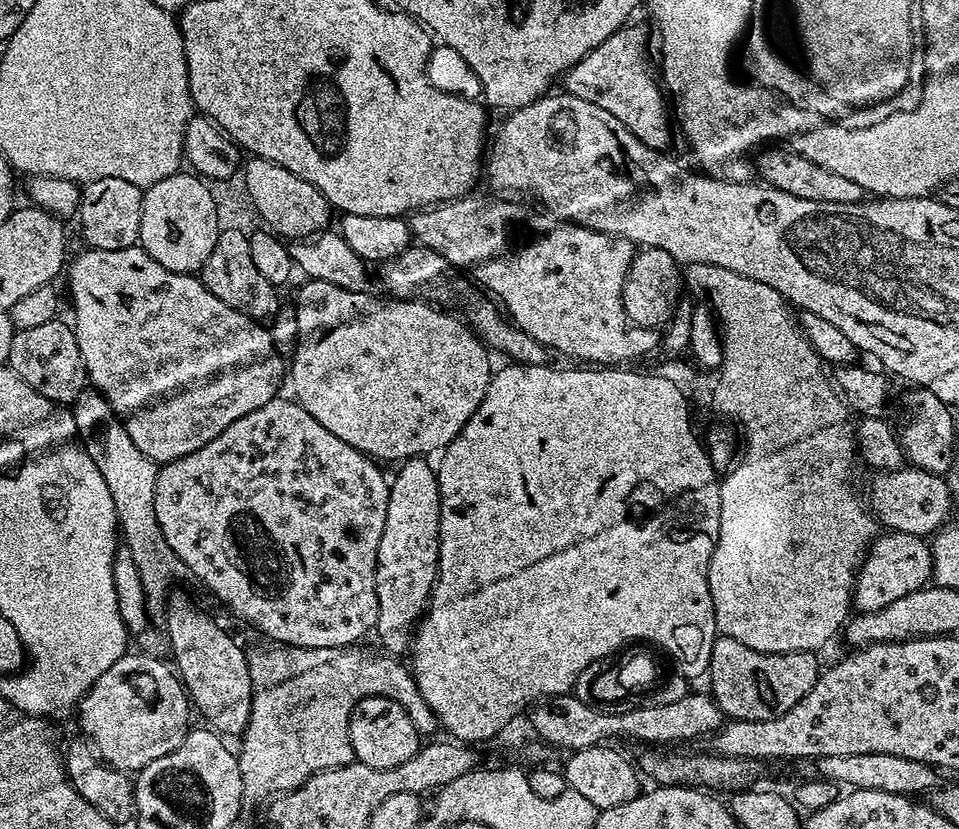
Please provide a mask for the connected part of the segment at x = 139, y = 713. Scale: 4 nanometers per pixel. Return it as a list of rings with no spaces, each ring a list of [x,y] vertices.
[[[125,651],[124,656],[118,658],[118,662],[114,662],[114,666],[102,674],[102,678],[98,678],[78,705],[80,728],[85,732],[81,733],[107,763],[129,774],[139,772],[154,762],[154,758],[162,758],[162,754],[170,754],[170,750],[177,748],[190,731],[188,693],[184,691],[184,682],[174,671],[173,665],[168,662],[163,664],[156,656],[143,656],[140,652],[132,651]]]

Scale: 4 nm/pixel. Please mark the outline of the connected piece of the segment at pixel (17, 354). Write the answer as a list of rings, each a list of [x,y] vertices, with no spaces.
[[[57,318],[42,326],[16,330],[14,342],[10,342],[10,358],[7,367],[12,369],[26,386],[38,390],[42,398],[50,398],[55,404],[71,406],[88,384],[88,371],[82,362],[82,350],[78,350],[78,338],[71,323]]]

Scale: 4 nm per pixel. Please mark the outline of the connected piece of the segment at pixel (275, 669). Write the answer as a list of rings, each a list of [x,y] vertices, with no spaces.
[[[268,646],[248,652],[250,682],[252,683],[252,710],[250,722],[239,741],[238,759],[242,770],[242,798],[244,808],[255,804],[267,805],[277,796],[293,792],[316,772],[353,763],[350,742],[350,718],[359,700],[368,696],[385,696],[401,704],[414,726],[422,734],[437,731],[436,715],[426,706],[422,690],[418,690],[411,671],[399,664],[392,654],[363,652],[360,646],[347,648],[290,648]]]

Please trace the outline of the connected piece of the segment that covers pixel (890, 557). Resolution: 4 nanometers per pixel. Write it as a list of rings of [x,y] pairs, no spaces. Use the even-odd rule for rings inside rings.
[[[889,531],[877,535],[868,547],[868,554],[856,573],[852,603],[857,613],[882,610],[890,606],[890,602],[898,602],[898,598],[906,598],[906,594],[925,587],[931,580],[932,550],[929,541],[922,536]]]

